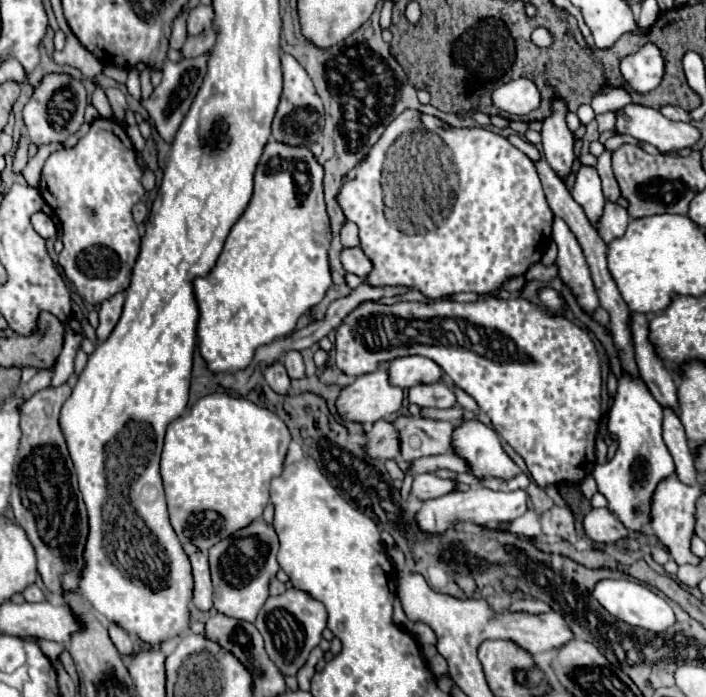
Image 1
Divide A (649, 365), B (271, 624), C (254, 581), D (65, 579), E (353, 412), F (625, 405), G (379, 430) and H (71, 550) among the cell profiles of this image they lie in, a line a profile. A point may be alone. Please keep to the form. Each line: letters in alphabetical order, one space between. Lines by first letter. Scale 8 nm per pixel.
A
B
C
D H
E
F
G

